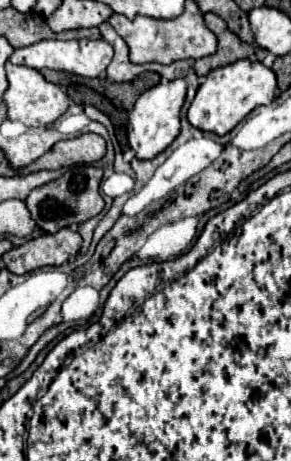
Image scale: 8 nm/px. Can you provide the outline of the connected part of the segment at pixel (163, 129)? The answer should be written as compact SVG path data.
M182 78L168 84L158 84L146 90L134 104L128 118L128 144L136 152L136 158L150 160L166 150L180 134L180 108L186 98L186 82Z

